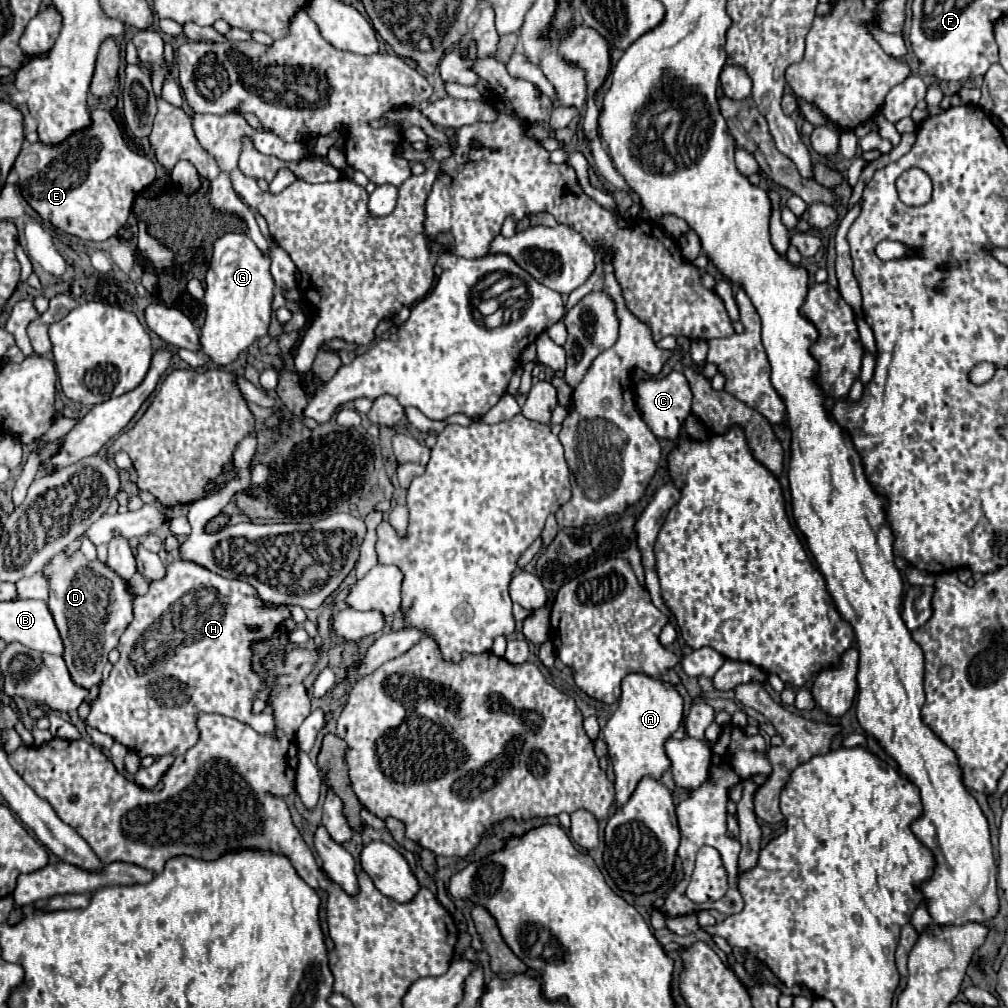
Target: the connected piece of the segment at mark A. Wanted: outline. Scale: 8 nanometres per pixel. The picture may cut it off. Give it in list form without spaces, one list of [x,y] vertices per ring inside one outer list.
[[[641,671],[623,677],[619,707],[603,729],[615,775],[615,799],[619,807],[631,797],[641,777],[661,779],[665,769],[671,767],[671,761],[665,753],[665,741],[679,729],[681,721],[683,697],[675,685]]]

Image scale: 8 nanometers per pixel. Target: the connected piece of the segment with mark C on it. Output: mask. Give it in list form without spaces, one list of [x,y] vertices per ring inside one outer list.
[[[671,371],[665,379],[647,379],[641,381],[637,387],[637,409],[641,411],[643,421],[651,429],[657,439],[671,439],[677,441],[681,435],[681,423],[691,413],[691,387],[681,371]]]

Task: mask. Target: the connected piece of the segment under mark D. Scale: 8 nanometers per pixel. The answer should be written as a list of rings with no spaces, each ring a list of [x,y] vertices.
[[[65,551],[57,553],[55,557],[49,559],[49,563],[43,567],[43,577],[49,583],[49,599],[47,607],[55,619],[57,631],[63,641],[63,659],[69,667],[69,673],[73,675],[73,681],[81,687],[93,687],[101,683],[101,671],[107,663],[107,655],[111,649],[117,647],[119,637],[123,635],[125,627],[133,621],[133,599],[137,595],[131,593],[131,585],[127,579],[119,577],[111,567],[101,563],[99,559],[93,559],[91,563],[85,559],[81,551],[75,551],[67,555]]]

